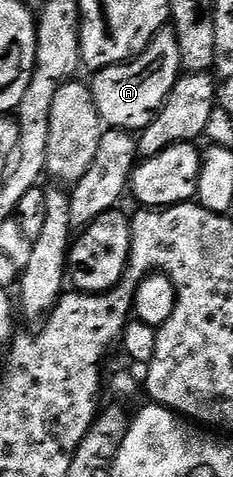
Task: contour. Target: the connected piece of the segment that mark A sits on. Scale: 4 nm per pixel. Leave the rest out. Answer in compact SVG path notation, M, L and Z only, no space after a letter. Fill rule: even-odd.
M161 31L140 56L123 65L111 65L99 70L93 76L96 78L90 81L90 88L105 126L143 131L168 102L168 96L181 75L180 48L175 32Z

